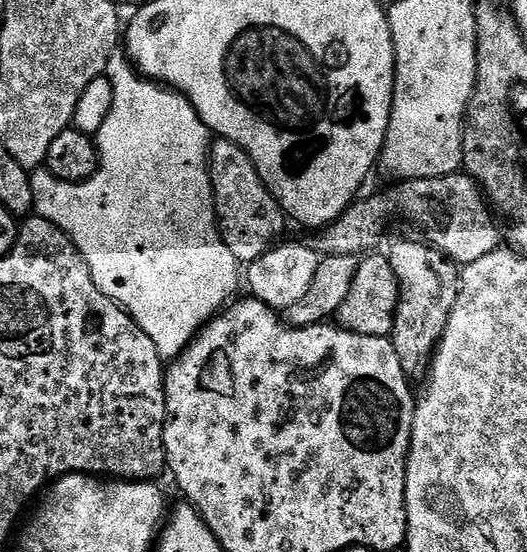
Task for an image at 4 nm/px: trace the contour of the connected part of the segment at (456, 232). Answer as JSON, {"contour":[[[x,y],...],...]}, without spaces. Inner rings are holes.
{"contour":[[[462,171],[450,172],[448,176],[434,176],[433,178],[421,178],[420,180],[403,180],[388,196],[371,196],[368,200],[359,198],[346,208],[339,217],[314,233],[310,237],[309,243],[313,251],[319,253],[320,257],[325,256],[357,256],[362,257],[370,253],[379,244],[379,239],[383,236],[383,231],[387,228],[387,223],[395,215],[404,216],[419,233],[426,243],[432,244],[442,256],[452,260],[456,266],[472,264],[477,262],[477,258],[485,258],[485,254],[493,254],[500,251],[502,242],[505,240],[505,232],[499,229],[500,221],[493,211],[488,199],[483,194],[482,188],[475,183],[472,176],[464,174]]]}

